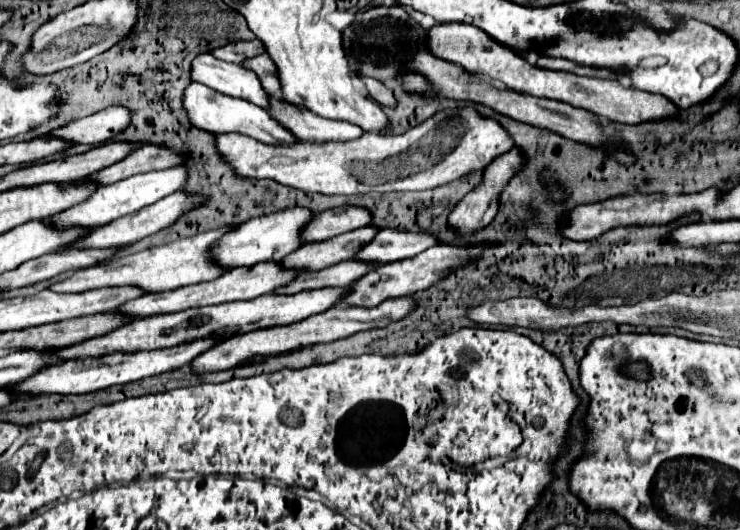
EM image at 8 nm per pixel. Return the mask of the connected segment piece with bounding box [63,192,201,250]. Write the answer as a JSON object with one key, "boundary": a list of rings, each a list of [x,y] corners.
{"boundary":[[[175,192],[167,198],[161,198],[159,202],[151,204],[151,206],[145,206],[141,208],[139,212],[133,212],[125,218],[117,218],[117,222],[109,222],[107,226],[101,226],[101,228],[93,228],[87,236],[79,238],[77,242],[65,246],[63,250],[67,248],[75,248],[75,250],[85,250],[85,248],[117,248],[117,246],[125,246],[125,244],[133,244],[145,236],[151,236],[163,228],[169,228],[179,216],[183,216],[185,212],[189,212],[193,206],[197,206],[201,202],[199,196],[187,196],[187,194],[181,194],[181,192]]]}

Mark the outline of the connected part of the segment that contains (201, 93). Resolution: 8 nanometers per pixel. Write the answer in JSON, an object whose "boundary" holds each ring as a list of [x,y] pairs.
{"boundary":[[[191,82],[187,86],[187,90],[183,90],[183,108],[187,112],[191,126],[211,132],[211,134],[237,132],[237,134],[245,134],[245,136],[255,138],[265,144],[293,144],[295,142],[295,136],[291,132],[287,132],[283,126],[279,126],[263,108],[259,108],[251,102],[243,102],[239,98],[231,98],[227,94],[219,94],[197,82]]]}

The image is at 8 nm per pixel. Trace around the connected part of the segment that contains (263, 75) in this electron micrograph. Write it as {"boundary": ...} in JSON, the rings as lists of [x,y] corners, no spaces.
{"boundary":[[[261,54],[259,58],[249,58],[247,62],[243,62],[243,68],[259,74],[259,80],[263,82],[263,90],[267,90],[267,94],[275,94],[281,96],[281,88],[279,88],[279,78],[277,78],[277,68],[271,62],[271,58],[267,58],[267,54]]]}

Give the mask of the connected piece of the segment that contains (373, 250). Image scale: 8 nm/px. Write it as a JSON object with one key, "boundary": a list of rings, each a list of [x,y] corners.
{"boundary":[[[381,230],[371,242],[367,242],[353,260],[359,262],[379,262],[379,266],[415,256],[431,246],[435,246],[435,236],[423,232],[405,230]]]}

